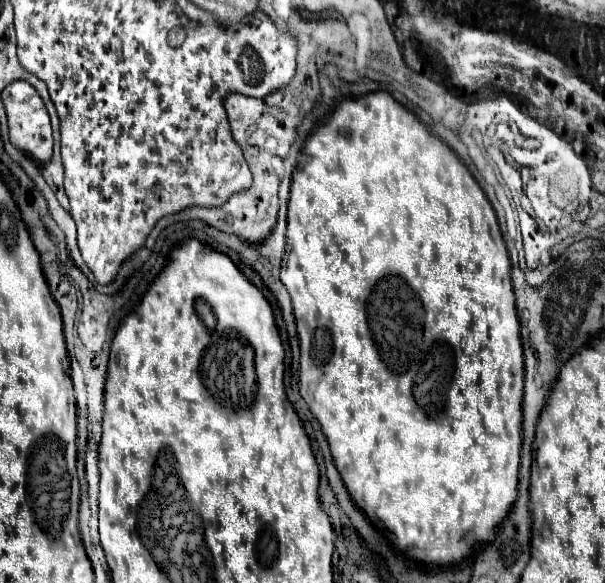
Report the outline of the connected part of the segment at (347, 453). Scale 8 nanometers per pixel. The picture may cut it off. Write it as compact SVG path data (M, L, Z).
M374 91L362 97L344 97L336 107L334 113L328 115L328 119L314 129L302 147L302 161L298 161L298 167L292 175L292 189L290 189L290 199L288 199L288 231L286 231L286 251L284 251L284 261L282 261L282 273L280 279L286 285L292 305L294 305L294 315L296 315L296 325L298 325L298 339L300 339L300 395L310 407L312 415L318 419L322 425L322 431L328 439L334 463L340 471L340 477L344 485L348 487L352 499L356 505L366 513L366 517L386 535L394 547L404 553L406 557L414 561L422 561L428 565L450 565L458 563L462 559L467 559L474 554L474 551L481 549L484 543L494 541L496 529L502 523L502 519L508 515L512 503L516 501L518 493L518 467L520 467L520 445L522 445L522 387L524 387L524 349L522 349L522 339L520 339L520 321L516 315L516 303L514 303L514 287L510 281L510 257L500 233L498 217L480 189L478 181L472 177L468 167L458 159L458 155L436 135L428 131L428 127L404 105L400 105L388 91Z

